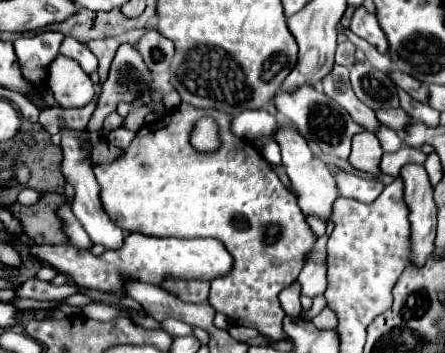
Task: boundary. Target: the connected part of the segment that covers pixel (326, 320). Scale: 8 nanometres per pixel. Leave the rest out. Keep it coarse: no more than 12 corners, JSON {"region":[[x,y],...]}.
{"region":[[330,308],[312,318],[316,328],[336,328],[338,318]]}

